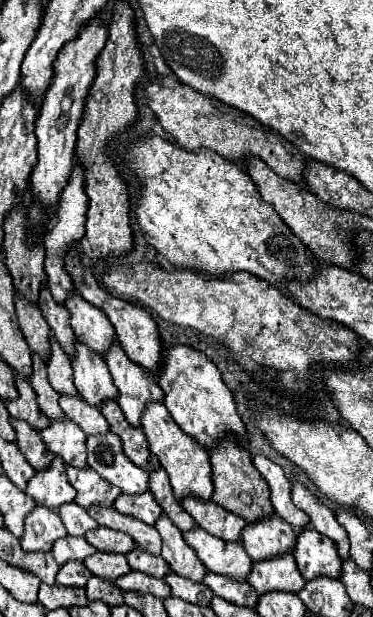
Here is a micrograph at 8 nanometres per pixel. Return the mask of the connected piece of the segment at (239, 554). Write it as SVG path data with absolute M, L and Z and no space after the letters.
M197 526L191 532L183 534L183 538L195 550L209 572L221 574L235 582L247 580L247 574L251 574L253 562L241 544L223 542L221 538L215 538L213 534L203 532L203 528Z

